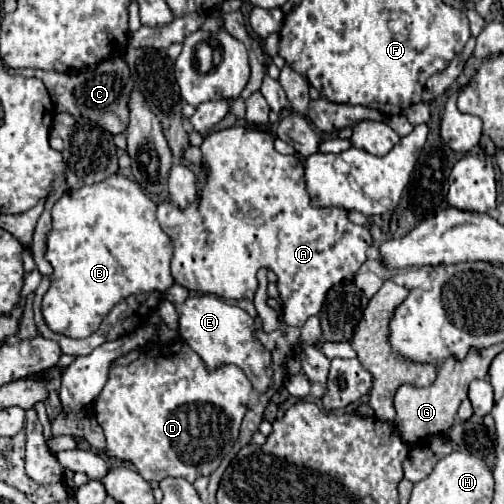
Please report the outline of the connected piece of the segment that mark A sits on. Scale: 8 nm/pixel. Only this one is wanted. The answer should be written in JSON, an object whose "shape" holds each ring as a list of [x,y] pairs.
{"shape":[[[230,126],[224,130],[218,130],[214,134],[208,134],[202,142],[202,156],[208,168],[208,182],[202,190],[202,196],[196,204],[190,204],[186,210],[176,208],[172,202],[164,202],[158,204],[158,222],[162,226],[162,230],[172,238],[174,242],[174,258],[172,258],[172,276],[174,282],[186,290],[194,290],[194,292],[202,292],[202,294],[214,294],[226,300],[240,300],[240,298],[254,298],[254,292],[258,288],[258,280],[256,280],[256,272],[258,268],[268,268],[278,276],[278,290],[280,290],[280,298],[284,304],[284,322],[288,326],[302,326],[310,316],[318,314],[322,308],[322,302],[326,298],[326,292],[330,290],[330,286],[334,286],[334,282],[344,282],[346,278],[352,278],[358,268],[366,262],[366,252],[372,244],[370,232],[366,226],[356,226],[348,220],[346,210],[334,210],[334,208],[326,208],[326,210],[318,210],[310,206],[310,198],[306,198],[306,186],[302,186],[302,164],[296,156],[284,156],[280,152],[274,150],[274,138],[264,132],[264,130],[254,130],[254,128],[246,128],[246,126]]]}

